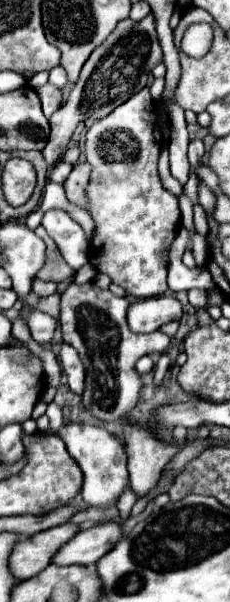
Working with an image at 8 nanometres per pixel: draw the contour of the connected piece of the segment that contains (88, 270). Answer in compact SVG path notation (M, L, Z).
M88 262L81 269L79 269L74 277L74 282L77 284L84 284L94 279L97 271L92 267L92 264Z

